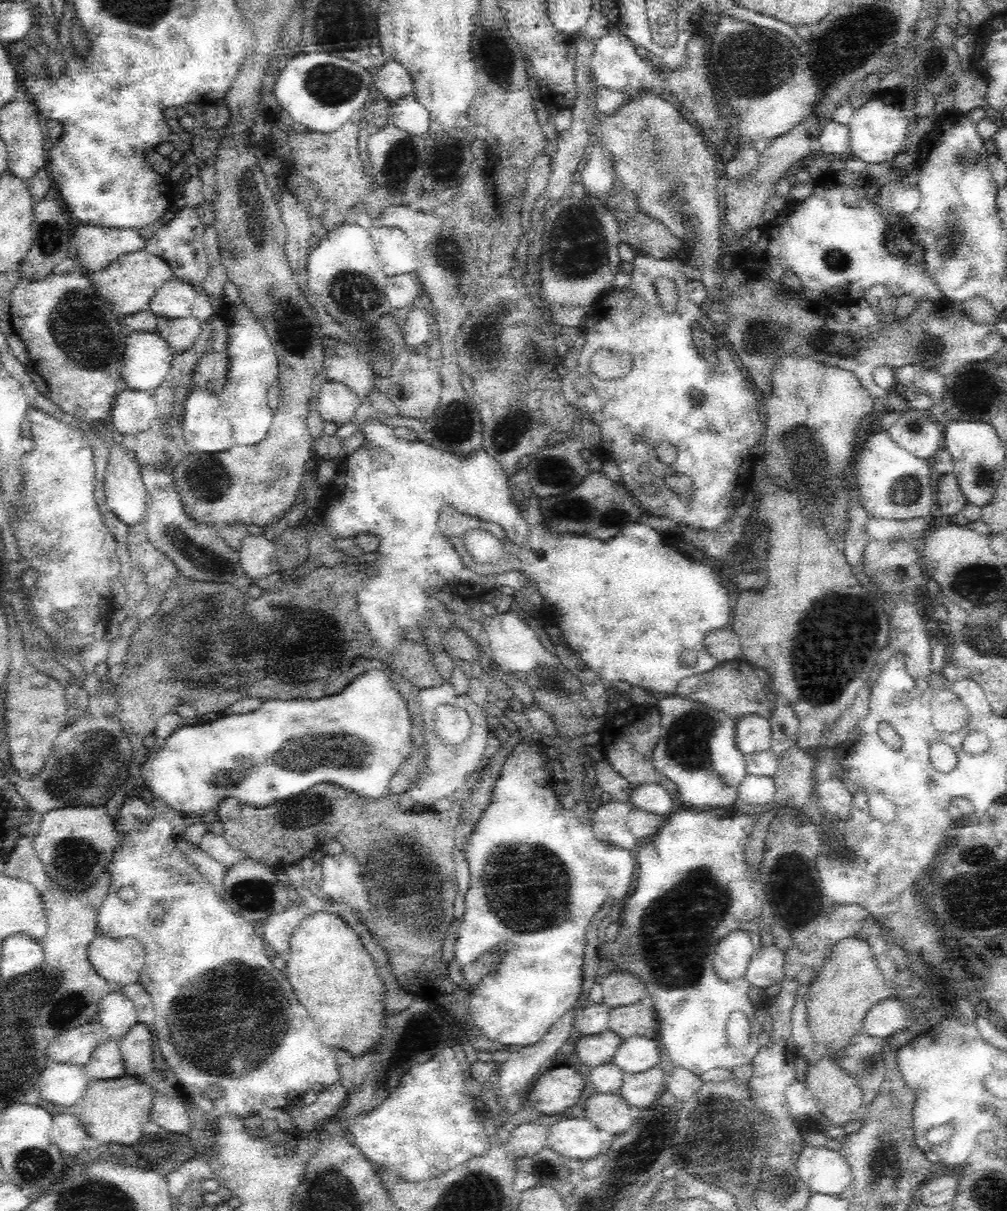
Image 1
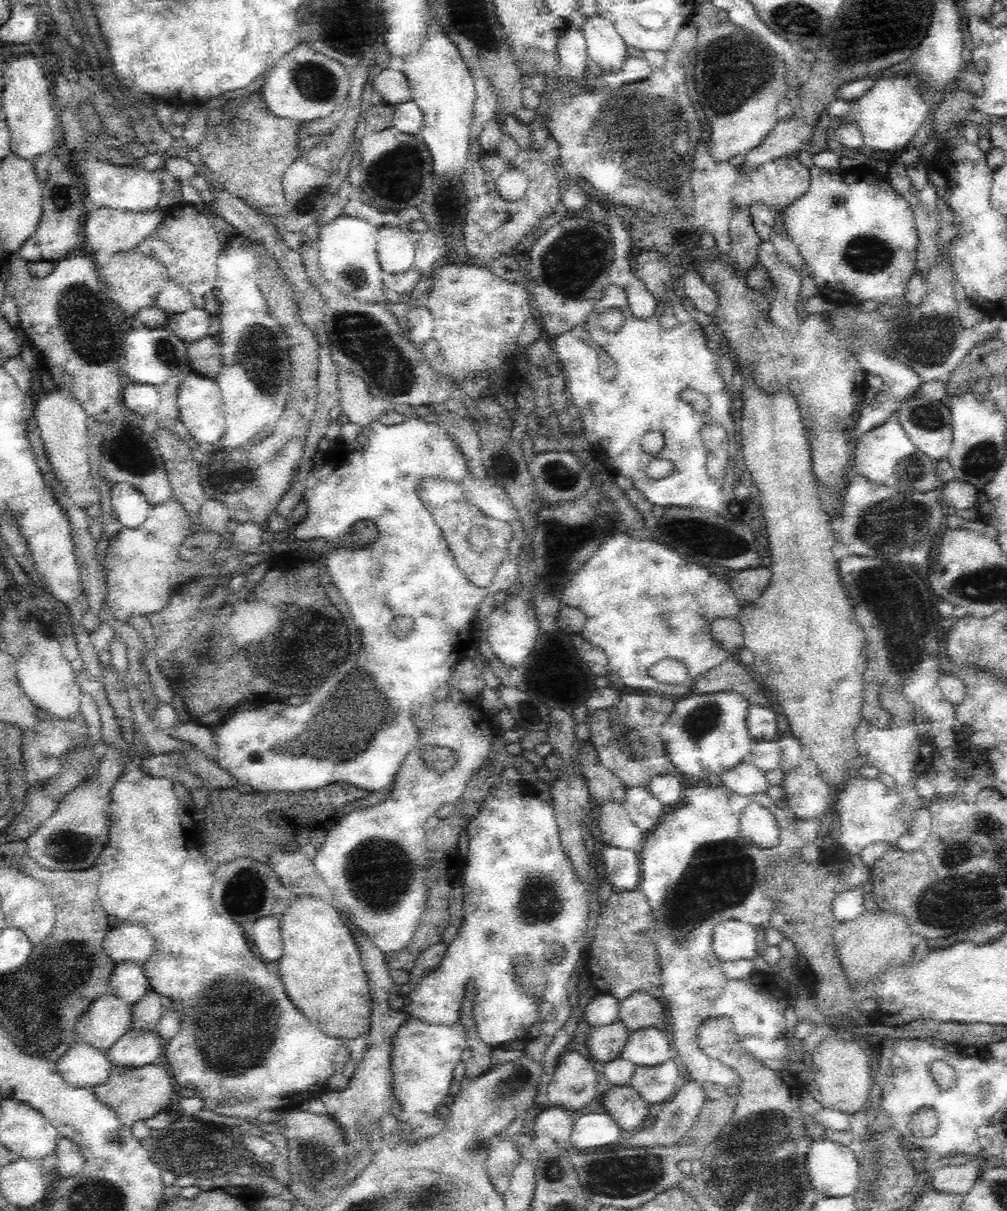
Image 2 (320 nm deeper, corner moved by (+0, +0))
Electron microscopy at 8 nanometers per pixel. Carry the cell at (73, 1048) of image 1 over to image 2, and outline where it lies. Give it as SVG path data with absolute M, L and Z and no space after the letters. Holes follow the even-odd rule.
M112 993L97 998L76 1022L76 1034L98 1049L107 1051L132 1027L132 1005Z

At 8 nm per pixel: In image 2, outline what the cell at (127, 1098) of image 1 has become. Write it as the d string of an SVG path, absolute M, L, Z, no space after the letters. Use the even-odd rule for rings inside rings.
M162 1064L140 1068L113 1065L109 1071L107 1081L91 1089L98 1101L117 1112L123 1126L130 1128L136 1121L153 1118L172 1098L175 1080L172 1071Z

